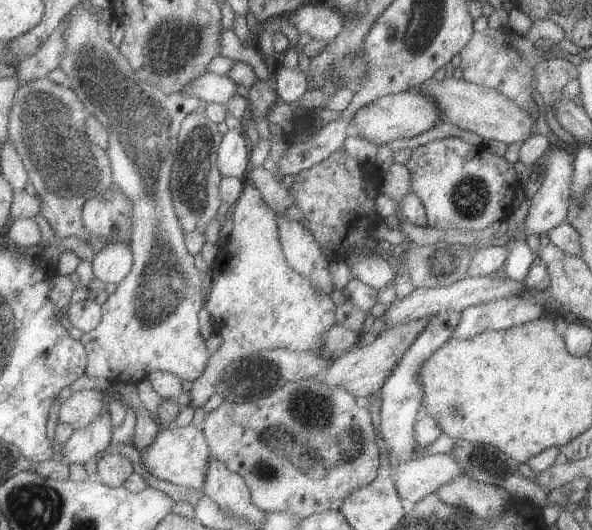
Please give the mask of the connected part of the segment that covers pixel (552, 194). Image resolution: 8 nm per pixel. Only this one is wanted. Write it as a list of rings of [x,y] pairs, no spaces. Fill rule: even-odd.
[[[561,144],[550,148],[544,158],[544,182],[538,193],[530,200],[530,207],[525,216],[525,222],[521,222],[521,232],[527,238],[531,234],[549,232],[568,220],[568,208],[570,205],[569,194],[571,192],[571,176],[573,176],[573,162],[575,162],[575,151]]]

